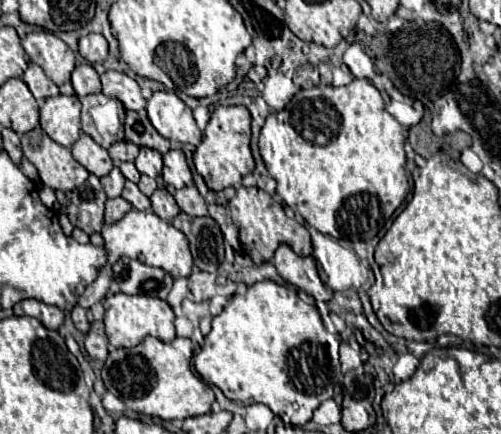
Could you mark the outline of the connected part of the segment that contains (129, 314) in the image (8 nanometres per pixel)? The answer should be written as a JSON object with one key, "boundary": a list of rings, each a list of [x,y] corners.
{"boundary":[[[124,292],[118,294],[110,294],[104,298],[104,324],[106,324],[106,334],[112,346],[116,348],[132,348],[138,346],[146,336],[154,336],[160,338],[162,342],[170,342],[176,338],[174,332],[174,312],[168,306],[166,300],[160,298],[152,298],[152,296],[130,296]]]}

